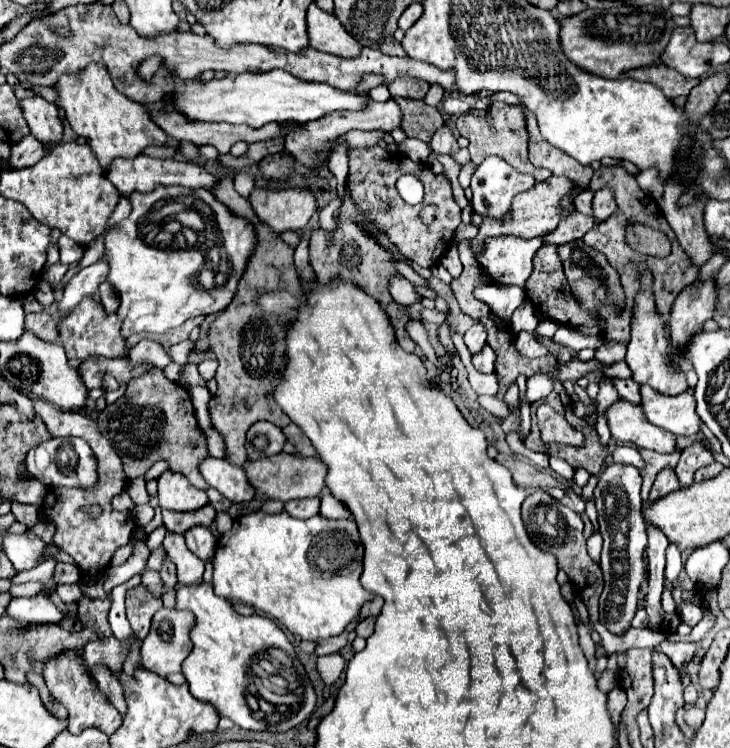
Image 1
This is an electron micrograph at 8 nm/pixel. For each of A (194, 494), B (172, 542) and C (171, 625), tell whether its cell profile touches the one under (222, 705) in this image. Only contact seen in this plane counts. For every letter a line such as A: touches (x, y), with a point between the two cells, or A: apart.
A: apart
B: touches (191, 583)
C: touches (189, 633)

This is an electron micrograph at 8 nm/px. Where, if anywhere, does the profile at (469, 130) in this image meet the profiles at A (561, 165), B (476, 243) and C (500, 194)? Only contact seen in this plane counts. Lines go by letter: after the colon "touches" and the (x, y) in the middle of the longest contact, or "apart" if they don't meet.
A: touches (528, 148)
B: touches (542, 180)
C: touches (508, 163)

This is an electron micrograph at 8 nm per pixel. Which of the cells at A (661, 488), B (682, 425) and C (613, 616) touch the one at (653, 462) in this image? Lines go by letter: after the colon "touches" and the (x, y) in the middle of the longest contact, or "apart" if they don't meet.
A: touches (655, 480)
B: apart
C: touches (641, 485)

